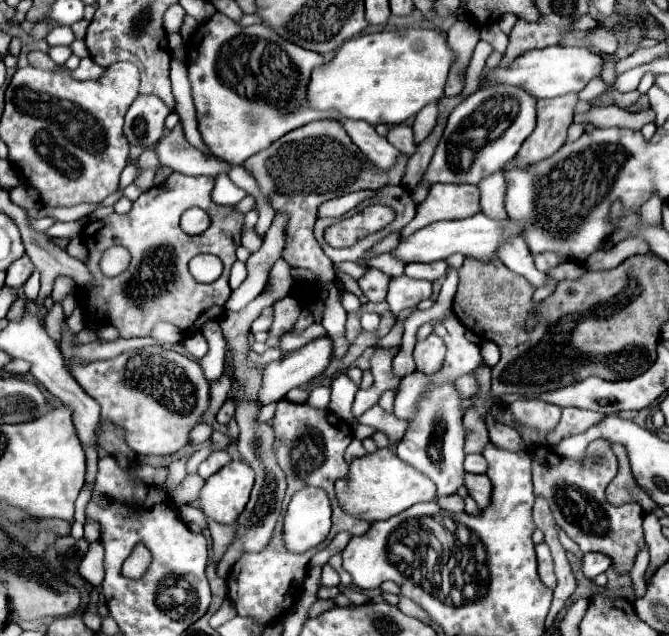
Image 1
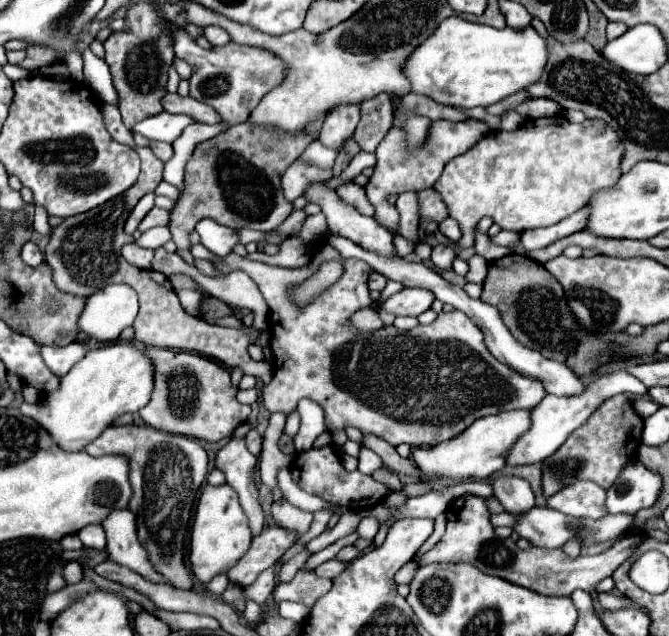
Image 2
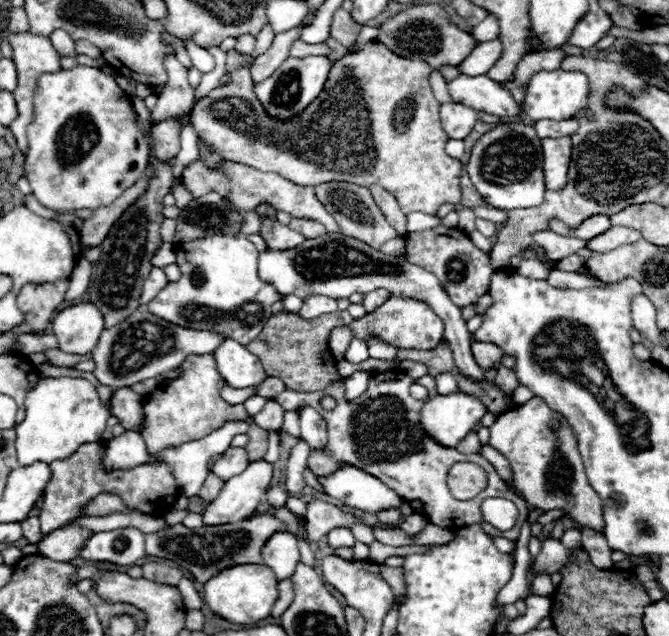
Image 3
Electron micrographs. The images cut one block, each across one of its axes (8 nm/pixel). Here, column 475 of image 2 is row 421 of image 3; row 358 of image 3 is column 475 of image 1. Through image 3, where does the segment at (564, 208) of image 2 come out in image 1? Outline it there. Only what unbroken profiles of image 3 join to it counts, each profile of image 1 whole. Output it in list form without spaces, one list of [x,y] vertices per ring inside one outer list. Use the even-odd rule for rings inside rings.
[[[434,184],[422,204],[416,208],[414,220],[400,232],[408,238],[416,230],[440,222],[440,220],[462,220],[480,212],[480,192],[472,184]]]

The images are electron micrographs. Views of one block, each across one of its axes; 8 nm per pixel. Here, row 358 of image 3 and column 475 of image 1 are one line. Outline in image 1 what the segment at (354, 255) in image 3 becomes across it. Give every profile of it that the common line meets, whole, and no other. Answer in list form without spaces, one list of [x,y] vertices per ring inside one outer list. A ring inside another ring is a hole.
[[[482,454],[466,456],[464,466],[466,466],[466,472],[470,472],[470,474],[486,474],[486,470],[488,470],[488,464],[486,464]]]

